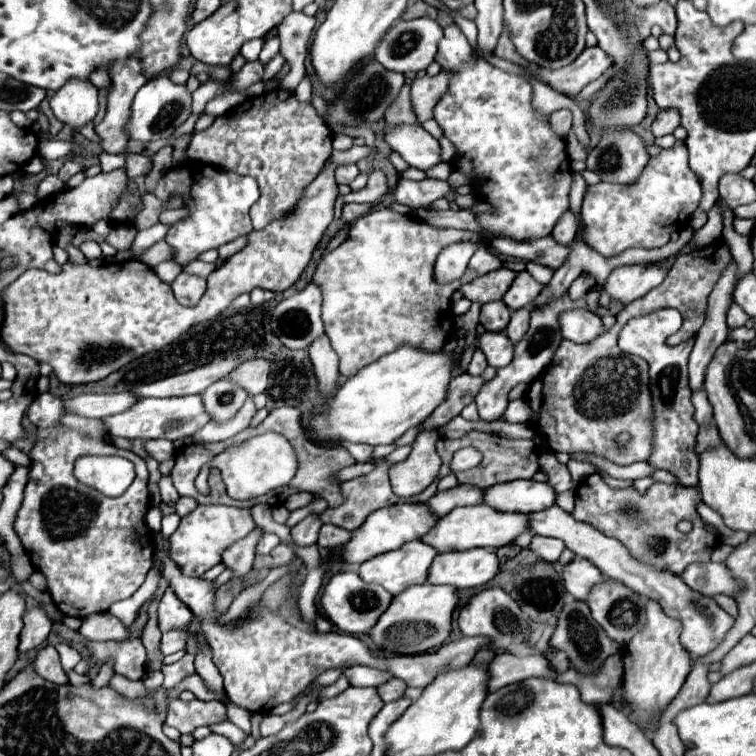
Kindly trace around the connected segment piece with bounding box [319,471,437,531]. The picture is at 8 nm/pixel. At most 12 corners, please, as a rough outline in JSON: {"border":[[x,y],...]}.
{"border":[[385,471],[339,483],[343,503],[319,515],[351,531],[369,513],[397,503],[419,503],[437,485],[403,499],[391,491]]}

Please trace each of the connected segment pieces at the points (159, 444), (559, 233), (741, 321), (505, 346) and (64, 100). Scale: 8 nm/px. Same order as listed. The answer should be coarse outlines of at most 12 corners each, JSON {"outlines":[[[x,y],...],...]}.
{"outlines":[[[167,439],[145,441],[147,451],[157,463],[173,459],[175,447]],[[565,211],[551,237],[559,245],[569,245],[579,221]],[[737,303],[727,311],[729,329],[743,327],[749,315]],[[483,333],[479,349],[495,369],[513,359],[513,345],[503,333]],[[69,79],[49,101],[57,119],[79,131],[99,111],[89,81]]]}

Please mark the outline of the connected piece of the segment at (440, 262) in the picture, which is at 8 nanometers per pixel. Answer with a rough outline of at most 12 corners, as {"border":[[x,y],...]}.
{"border":[[477,243],[444,248],[435,261],[439,285],[465,273]]}

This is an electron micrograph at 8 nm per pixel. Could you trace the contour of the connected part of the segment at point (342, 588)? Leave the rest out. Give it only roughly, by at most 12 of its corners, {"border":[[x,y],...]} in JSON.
{"border":[[355,571],[335,573],[319,605],[339,631],[367,633],[391,593]]}

